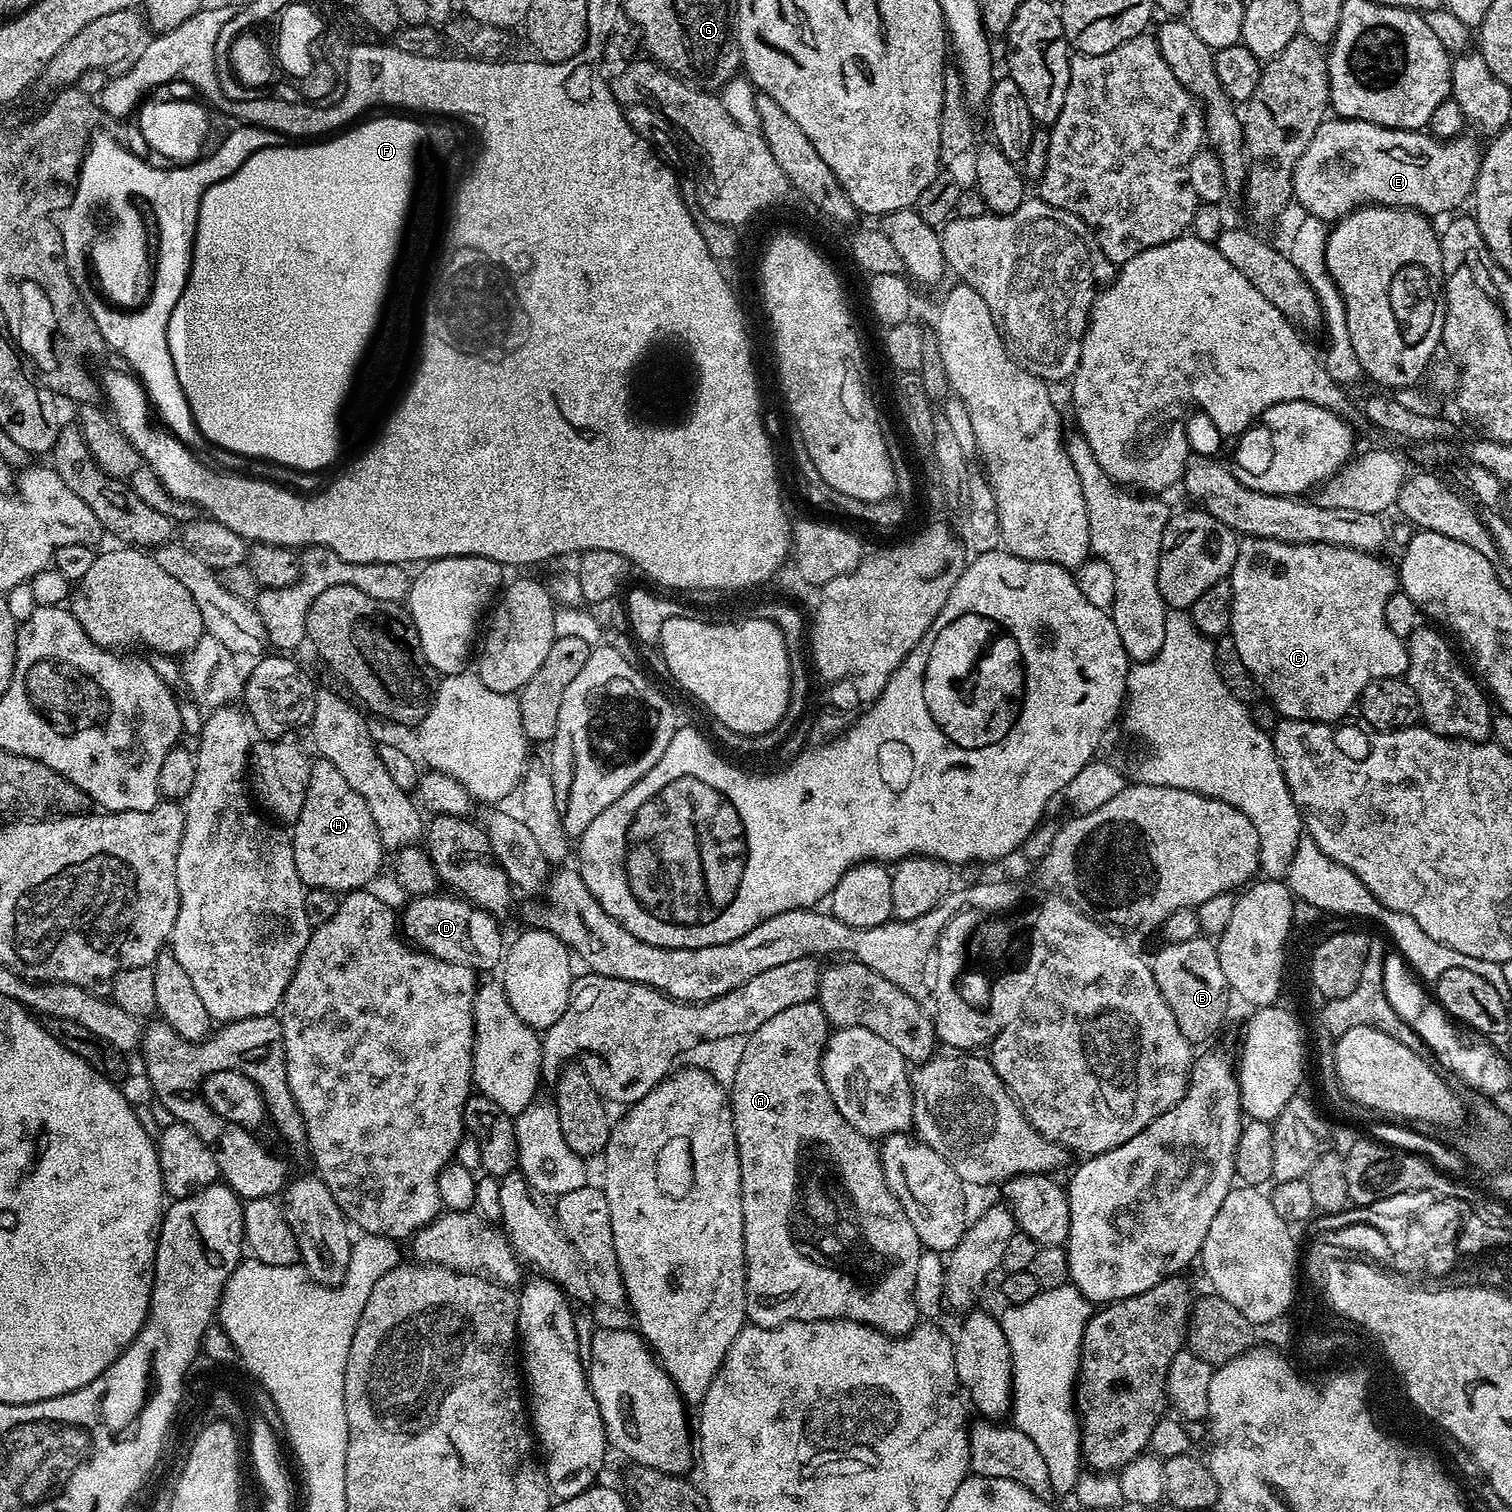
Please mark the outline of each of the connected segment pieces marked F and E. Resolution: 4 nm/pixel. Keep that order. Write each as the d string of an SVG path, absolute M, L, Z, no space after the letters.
M404 120L366 122L360 124L357 132L352 132L352 136L345 134L344 140L336 140L336 144L324 144L324 148L300 148L300 152L288 152L281 146L255 152L237 172L230 174L230 178L206 190L198 210L196 239L192 241L192 263L188 266L188 281L185 282L182 294L170 314L168 345L174 370L178 374L178 386L182 386L182 394L186 394L190 414L209 445L217 444L218 447L225 448L236 456L249 456L252 462L284 460L284 464L300 464L300 468L314 468L316 464L324 464L325 460L331 459L332 452L336 448L336 404L340 404L340 396L344 396L348 376L352 376L352 364L356 364L356 356L360 356L360 348L364 348L364 339L368 337L368 332L372 332L372 324L364 328L364 296L380 296L384 292L384 276L388 276L388 263L392 259L397 228L400 228L400 212L404 212L404 196L408 196L408 172L412 169L412 144L416 144L416 128L412 128L412 124L404 124Z
M1325 119L1318 126L1306 154L1298 158L1298 166L1292 179L1292 195L1309 216L1317 216L1325 222L1335 222L1348 216L1356 208L1381 204L1387 208L1413 208L1423 216L1437 218L1443 212L1455 213L1464 203L1469 203L1475 193L1476 180L1480 176L1482 144L1469 134L1461 134L1455 140L1437 140L1424 130L1383 128L1374 122L1361 120Z

